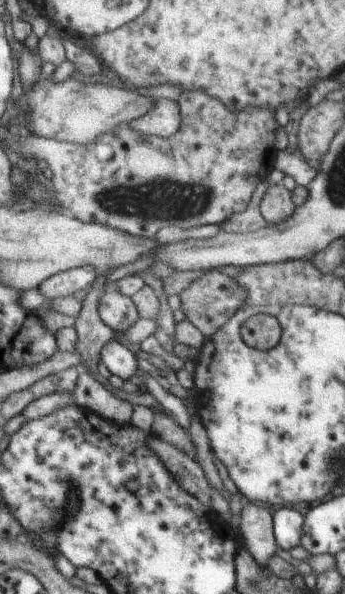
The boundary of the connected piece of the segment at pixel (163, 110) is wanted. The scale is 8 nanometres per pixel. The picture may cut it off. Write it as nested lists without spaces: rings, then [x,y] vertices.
[[[155,98],[155,105],[151,107],[151,111],[131,120],[129,127],[143,135],[167,139],[179,129],[180,115],[178,113],[177,101]]]

